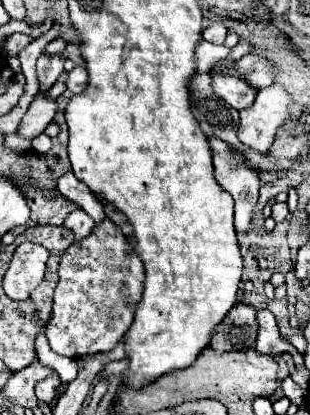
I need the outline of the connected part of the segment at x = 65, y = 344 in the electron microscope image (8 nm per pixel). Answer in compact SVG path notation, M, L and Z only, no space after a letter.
M104 215L100 223L94 225L92 235L80 239L78 243L70 245L60 255L60 267L58 267L58 287L54 291L54 307L52 307L52 319L46 327L46 335L50 341L52 351L66 357L82 357L88 353L104 353L112 351L116 343L120 343L122 335L126 333L126 327L132 323L132 309L126 305L128 297L138 297L144 283L144 269L142 263L136 257L128 255L128 243L120 227L112 223Z

